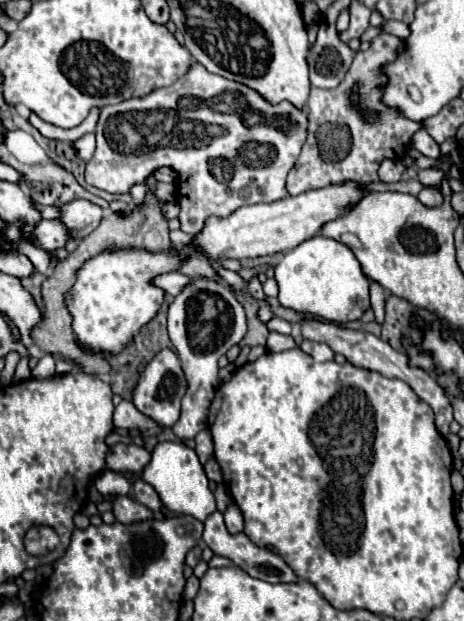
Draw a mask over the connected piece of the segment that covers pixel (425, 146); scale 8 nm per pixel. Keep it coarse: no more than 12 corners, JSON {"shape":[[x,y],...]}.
{"shape":[[424,130],[416,132],[412,146],[428,158],[440,158],[440,148]]}

